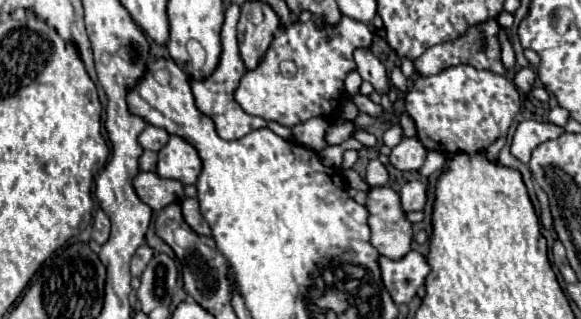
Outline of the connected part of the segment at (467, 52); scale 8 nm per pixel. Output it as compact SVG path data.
M490 19L482 25L474 25L462 37L458 37L456 41L448 41L448 43L434 45L434 47L426 49L414 61L414 67L420 75L434 75L434 73L440 73L446 67L466 63L466 65L472 65L476 69L486 69L486 71L492 71L492 73L498 73L498 75L506 75L506 69L502 67L502 61L500 61L500 49L502 47L500 47L500 41L498 41L498 33L500 33L500 25L498 25L496 19Z

